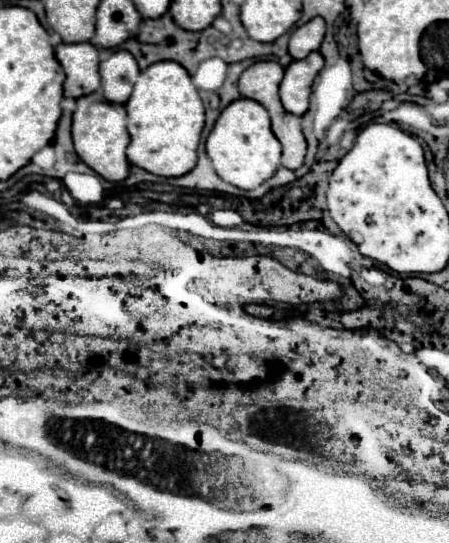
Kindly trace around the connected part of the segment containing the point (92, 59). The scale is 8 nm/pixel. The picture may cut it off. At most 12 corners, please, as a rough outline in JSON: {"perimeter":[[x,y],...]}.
{"perimeter":[[61,43],[55,57],[65,97],[99,89],[99,53],[91,43]]}

